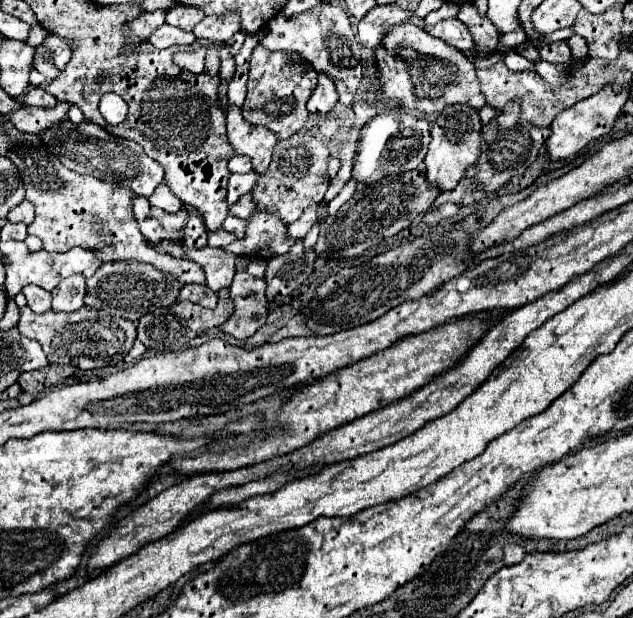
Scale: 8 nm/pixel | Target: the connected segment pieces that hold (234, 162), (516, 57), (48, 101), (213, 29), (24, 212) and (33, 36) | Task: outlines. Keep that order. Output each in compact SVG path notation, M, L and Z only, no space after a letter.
M234 156L234 158L230 158L228 168L232 172L250 172L252 164L250 164L250 158L246 158L246 156Z
M502 48L502 52L508 52L506 54L506 60L504 60L504 64L510 68L510 70L534 70L534 64L532 62L528 62L526 58L522 58L520 54L514 54L514 52L510 52L510 48Z
M30 88L24 96L24 104L26 106L38 106L38 108L50 108L50 106L56 106L56 98L52 94L48 94L46 90L42 88Z
M226 14L224 18L206 16L198 26L194 26L196 38L206 38L212 42L228 42L236 32L244 32L240 28L240 18L236 14Z
M28 200L20 202L14 210L10 210L8 214L8 222L22 222L22 224L32 224L34 220L34 204L30 204Z
M34 26L34 28L30 30L30 36L28 36L28 44L36 48L36 46L40 46L40 44L44 42L44 38L46 38L48 34L50 34L50 32L48 32L46 28L42 28L42 26Z

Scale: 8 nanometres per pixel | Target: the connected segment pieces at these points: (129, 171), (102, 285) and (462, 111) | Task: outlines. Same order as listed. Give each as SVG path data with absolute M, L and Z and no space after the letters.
M62 120L58 122L58 126L50 126L50 130L44 130L40 138L42 142L46 142L46 150L50 150L50 154L54 154L66 168L78 174L96 176L104 182L128 186L136 196L148 198L152 196L156 186L164 182L162 166L152 158L148 158L140 144L132 140L116 138L94 122L82 120L80 124L74 124L70 120Z
M108 262L108 264L102 264L94 276L86 278L84 304L98 310L118 310L120 318L136 322L138 318L142 318L142 314L148 314L150 310L170 306L176 300L180 288L182 284L176 278L162 274L150 264Z
M456 104L446 106L438 120L432 126L432 142L428 146L426 154L426 182L440 192L454 190L458 182L464 178L466 170L480 158L482 152L482 122L478 116L478 110Z

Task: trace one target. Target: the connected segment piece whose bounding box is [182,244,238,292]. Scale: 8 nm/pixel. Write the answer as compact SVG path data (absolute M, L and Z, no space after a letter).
M182 244L182 248L184 248L184 256L186 258L190 258L192 262L196 262L196 264L200 264L204 268L204 272L206 272L206 286L210 290L218 292L218 290L228 290L232 286L232 280L234 280L234 274L236 274L234 270L236 270L236 258L238 256L234 256L232 252L226 252L222 248L210 248L210 246L206 246L206 248L186 248Z

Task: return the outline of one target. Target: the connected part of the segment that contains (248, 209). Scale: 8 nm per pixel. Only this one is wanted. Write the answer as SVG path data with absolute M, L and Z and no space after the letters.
M248 194L242 196L238 204L232 204L232 206L230 206L230 214L238 216L238 218L244 218L244 220L250 218L250 214L252 214L254 210L256 210L256 206L254 206L254 198L250 198Z

